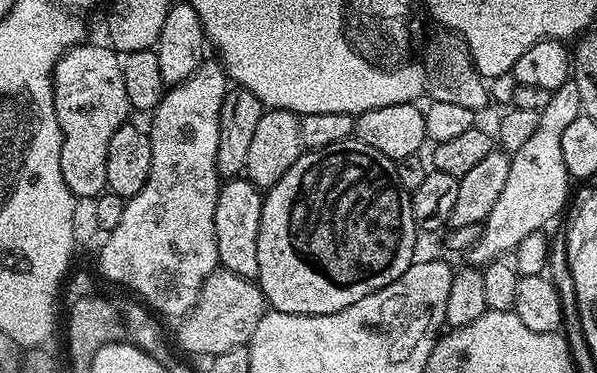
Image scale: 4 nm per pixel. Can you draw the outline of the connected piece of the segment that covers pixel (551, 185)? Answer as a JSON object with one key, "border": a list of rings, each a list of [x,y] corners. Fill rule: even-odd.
{"border":[[[574,80],[565,81],[550,94],[548,107],[538,114],[538,126],[536,131],[532,131],[532,139],[528,139],[528,143],[524,143],[524,147],[517,149],[510,157],[504,191],[500,191],[496,207],[492,207],[490,216],[484,222],[482,238],[469,250],[471,266],[485,267],[492,261],[513,254],[522,240],[533,233],[543,232],[545,225],[565,207],[572,176],[566,169],[561,151],[561,135],[581,113],[580,91]]]}

